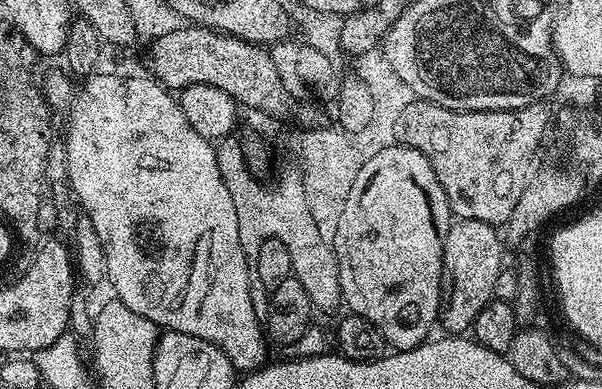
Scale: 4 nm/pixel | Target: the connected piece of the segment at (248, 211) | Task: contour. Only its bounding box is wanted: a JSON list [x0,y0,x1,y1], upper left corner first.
[216,138,342,312]

